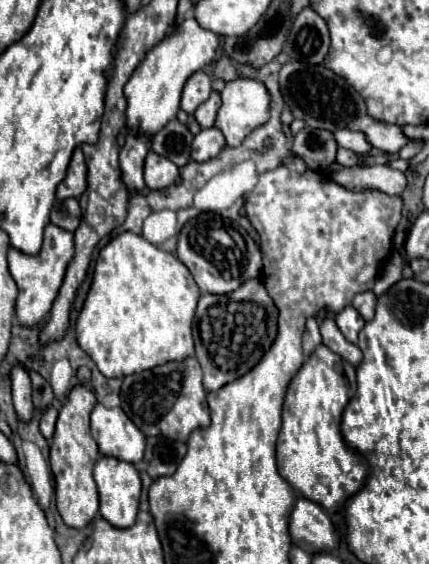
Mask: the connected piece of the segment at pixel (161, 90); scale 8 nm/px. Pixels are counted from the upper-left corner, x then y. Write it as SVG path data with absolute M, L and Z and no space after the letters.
M195 17L177 23L169 35L165 35L155 47L151 47L145 59L137 65L131 79L125 85L127 97L127 127L147 135L155 135L169 119L179 111L181 91L187 79L203 69L215 57L219 49L219 37L213 31L203 29Z

